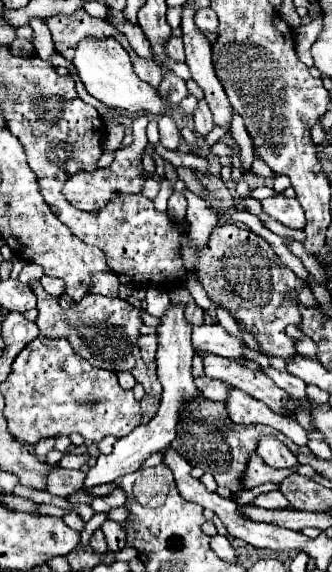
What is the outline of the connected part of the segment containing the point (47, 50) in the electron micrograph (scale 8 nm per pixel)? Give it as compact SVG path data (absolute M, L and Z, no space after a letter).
M30 21L30 27L34 29L36 33L36 39L34 39L34 45L36 45L36 53L40 59L44 59L46 63L50 63L50 57L54 55L54 41L52 41L52 35L50 35L50 29L46 27L44 21Z

